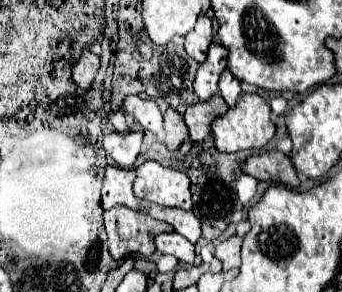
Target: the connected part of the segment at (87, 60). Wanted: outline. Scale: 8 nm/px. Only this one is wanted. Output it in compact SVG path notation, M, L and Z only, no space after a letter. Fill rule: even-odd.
M83 50L81 60L73 68L73 82L83 90L91 90L97 70L99 70L99 56L95 56L89 50Z

